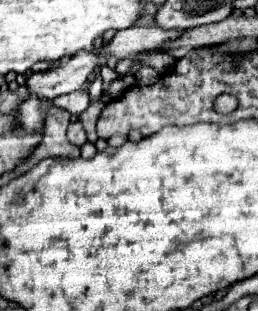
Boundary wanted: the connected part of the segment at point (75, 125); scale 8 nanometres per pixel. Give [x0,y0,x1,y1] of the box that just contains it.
[68,122,86,146]

